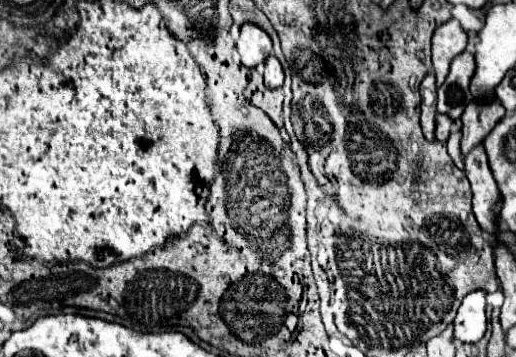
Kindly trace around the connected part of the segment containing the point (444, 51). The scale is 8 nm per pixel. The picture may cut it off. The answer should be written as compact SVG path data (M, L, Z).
M450 18L448 22L436 28L432 36L432 62L434 62L434 74L438 86L446 80L450 62L460 52L464 52L466 44L468 44L468 36L456 18Z

